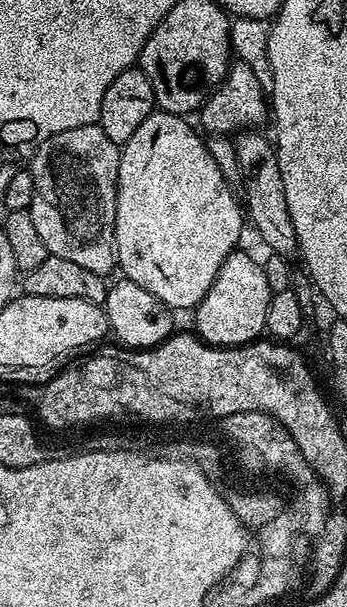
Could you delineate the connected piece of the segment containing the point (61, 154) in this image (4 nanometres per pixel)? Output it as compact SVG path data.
M99 124L60 131L38 145L28 162L35 184L28 212L49 256L68 259L93 273L115 272L114 232L121 154L120 146L104 135Z

